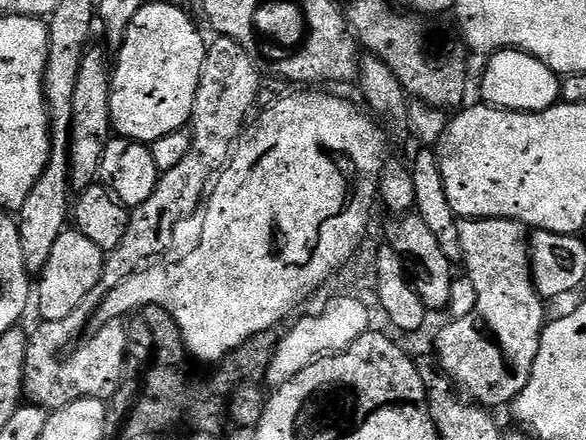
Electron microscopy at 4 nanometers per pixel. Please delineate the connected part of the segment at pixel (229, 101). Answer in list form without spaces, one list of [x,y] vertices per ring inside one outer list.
[[[218,36],[215,41],[215,44],[211,43],[207,47],[204,66],[200,70],[200,86],[196,90],[196,102],[192,106],[188,125],[188,154],[180,158],[180,166],[172,166],[172,170],[161,173],[156,190],[152,190],[152,198],[131,211],[128,230],[120,241],[120,246],[116,246],[116,250],[112,250],[105,257],[100,282],[92,286],[88,298],[84,298],[84,302],[80,302],[80,306],[76,306],[76,310],[72,310],[68,318],[60,318],[60,322],[39,323],[39,328],[29,333],[22,382],[22,390],[29,403],[53,410],[84,398],[109,401],[121,386],[122,367],[128,357],[125,323],[101,325],[97,329],[98,336],[90,336],[71,352],[66,351],[69,350],[70,343],[81,334],[82,327],[101,308],[107,292],[112,291],[120,282],[128,280],[133,272],[139,271],[147,262],[153,261],[150,260],[153,256],[158,256],[165,250],[178,219],[199,211],[212,177],[230,163],[234,145],[238,143],[251,115],[250,107],[258,100],[258,87],[261,86],[263,77],[244,46],[240,46],[235,40],[229,40],[227,36]]]

